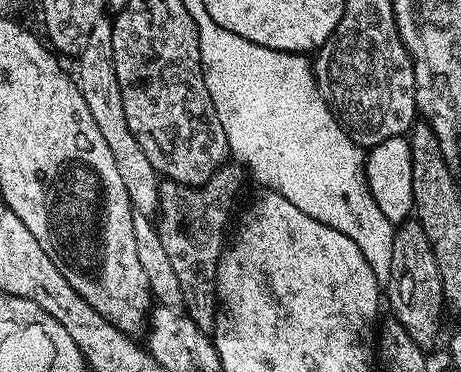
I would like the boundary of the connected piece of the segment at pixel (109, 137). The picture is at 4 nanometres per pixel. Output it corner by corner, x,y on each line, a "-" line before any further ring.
102,16
95,22
87,45
77,57
79,66
75,71
79,90
85,96
85,102
96,120
105,142
117,163
117,170
129,194
132,209
147,217
154,217
159,211
159,175
149,163
145,152
134,139
126,123
124,101
121,99
120,84
117,83
116,69
113,68
112,21

